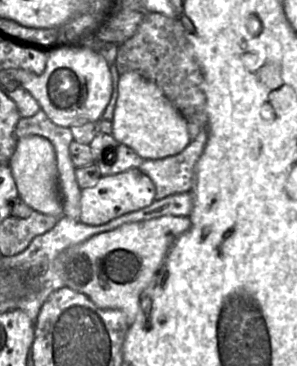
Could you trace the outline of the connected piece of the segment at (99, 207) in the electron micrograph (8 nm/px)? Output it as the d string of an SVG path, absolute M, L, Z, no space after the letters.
M140 168L102 176L94 186L81 191L80 222L95 226L105 224L124 214L149 206L155 201L155 194L154 182Z

